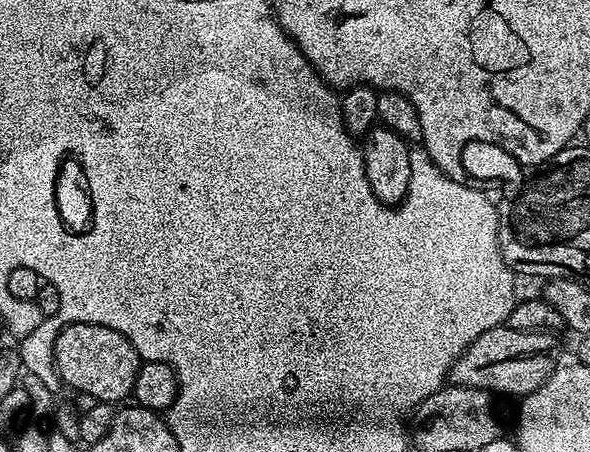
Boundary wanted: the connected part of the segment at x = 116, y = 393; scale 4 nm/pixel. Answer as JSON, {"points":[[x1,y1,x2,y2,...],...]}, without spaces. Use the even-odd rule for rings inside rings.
{"points":[[67,323,57,333,53,350,56,378,61,378,73,393,90,395,98,404,120,404,128,400,133,394,135,377,142,362,131,341,127,341,127,337,123,337,123,333,115,329,107,329,94,323]]}

